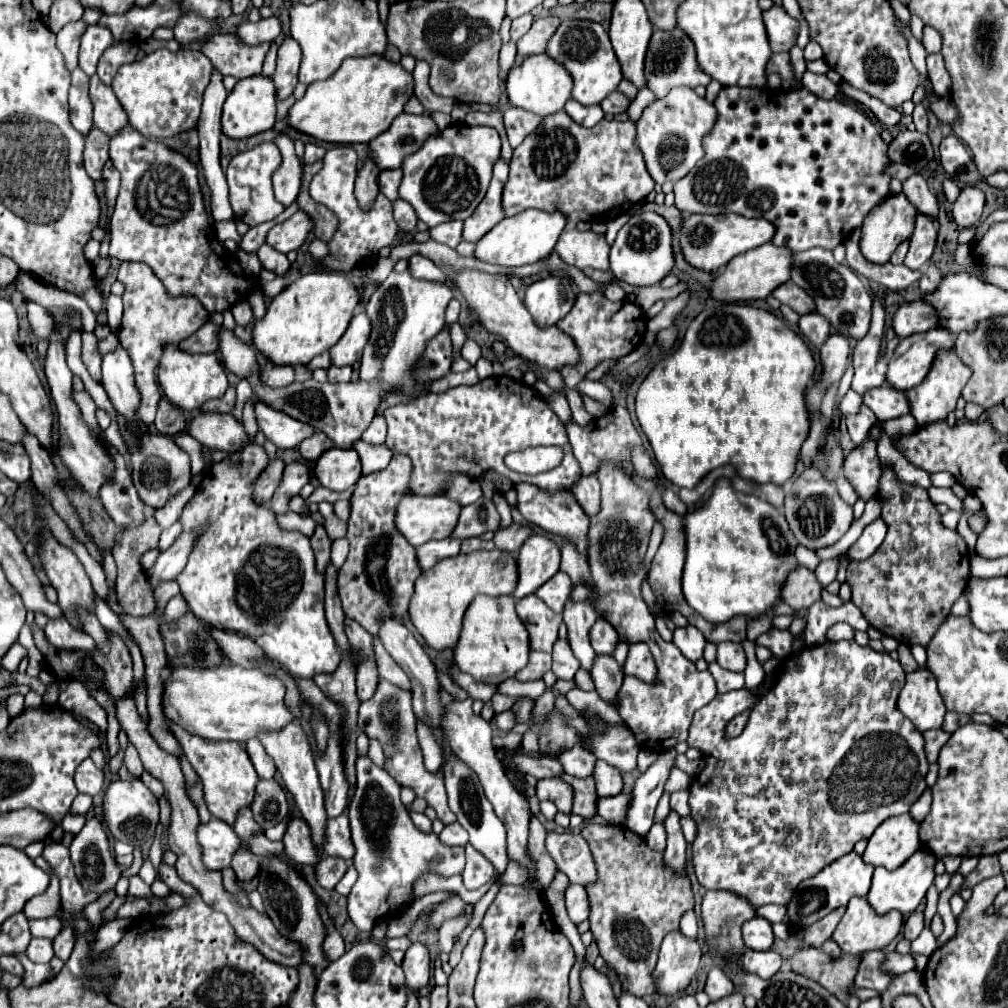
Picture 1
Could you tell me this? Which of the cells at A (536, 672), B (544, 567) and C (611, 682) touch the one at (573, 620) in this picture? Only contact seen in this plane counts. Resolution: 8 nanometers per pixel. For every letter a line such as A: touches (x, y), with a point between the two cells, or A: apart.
A: apart
B: apart
C: touches (593, 661)

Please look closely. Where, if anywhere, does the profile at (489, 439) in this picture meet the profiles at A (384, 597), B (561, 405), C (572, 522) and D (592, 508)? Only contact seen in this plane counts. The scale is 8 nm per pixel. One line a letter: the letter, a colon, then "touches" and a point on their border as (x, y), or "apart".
A: touches (411, 467)
B: touches (554, 411)
C: touches (543, 488)
D: touches (575, 482)

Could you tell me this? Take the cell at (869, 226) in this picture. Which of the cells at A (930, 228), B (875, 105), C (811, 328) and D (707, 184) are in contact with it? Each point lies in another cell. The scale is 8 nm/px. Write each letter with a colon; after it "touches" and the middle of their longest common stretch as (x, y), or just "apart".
A: touches (913, 226)
B: apart
C: apart
D: touches (873, 207)

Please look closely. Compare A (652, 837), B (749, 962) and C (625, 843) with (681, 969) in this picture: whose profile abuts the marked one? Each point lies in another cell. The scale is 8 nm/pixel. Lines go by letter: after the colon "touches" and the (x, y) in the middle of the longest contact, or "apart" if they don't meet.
A: apart
B: apart
C: touches (658, 957)

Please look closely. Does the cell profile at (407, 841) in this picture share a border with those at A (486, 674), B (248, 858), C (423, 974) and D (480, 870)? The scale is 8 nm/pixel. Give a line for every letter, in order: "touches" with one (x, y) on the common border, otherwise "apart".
A: apart
B: apart
C: apart
D: touches (465, 861)

